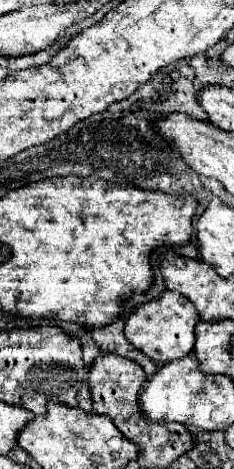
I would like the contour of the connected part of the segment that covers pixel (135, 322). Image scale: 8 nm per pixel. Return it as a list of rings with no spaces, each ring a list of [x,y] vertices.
[[[166,290],[164,296],[158,302],[142,304],[136,308],[136,312],[130,314],[126,320],[124,334],[128,342],[138,348],[142,354],[146,354],[150,360],[158,364],[168,364],[172,360],[184,358],[194,348],[194,328],[200,322],[200,314],[196,306],[186,300],[182,294]]]

